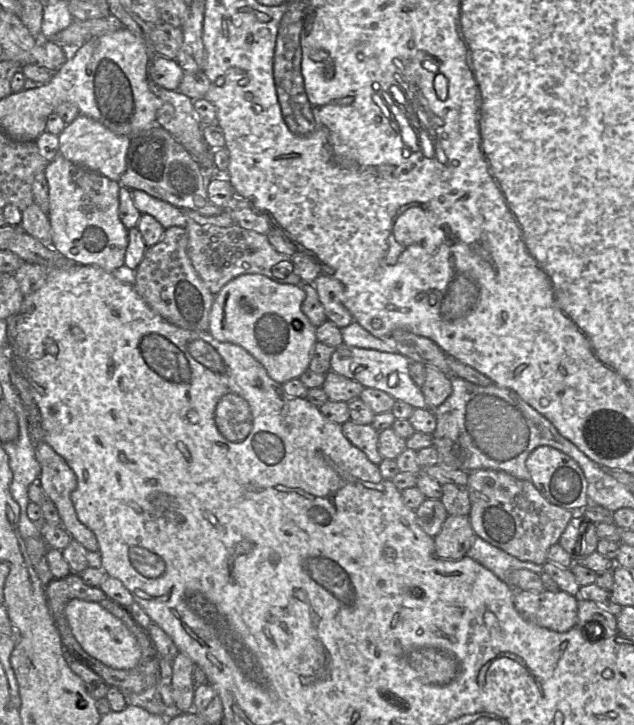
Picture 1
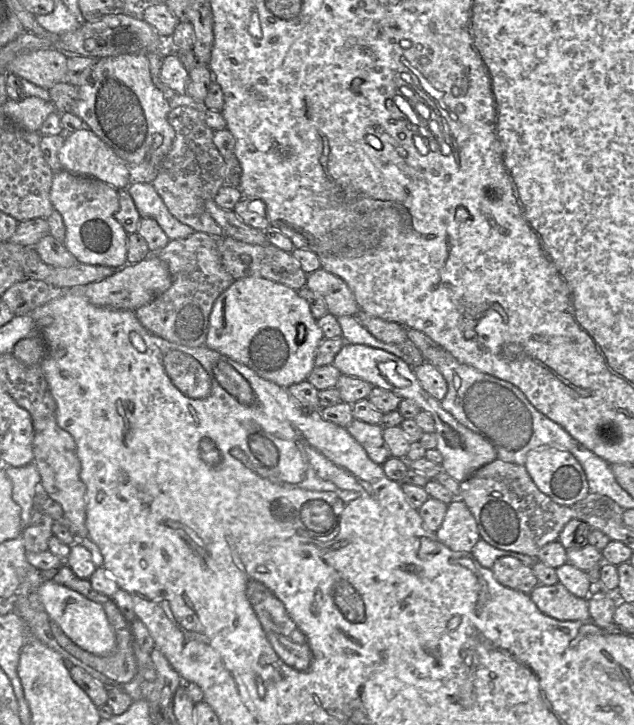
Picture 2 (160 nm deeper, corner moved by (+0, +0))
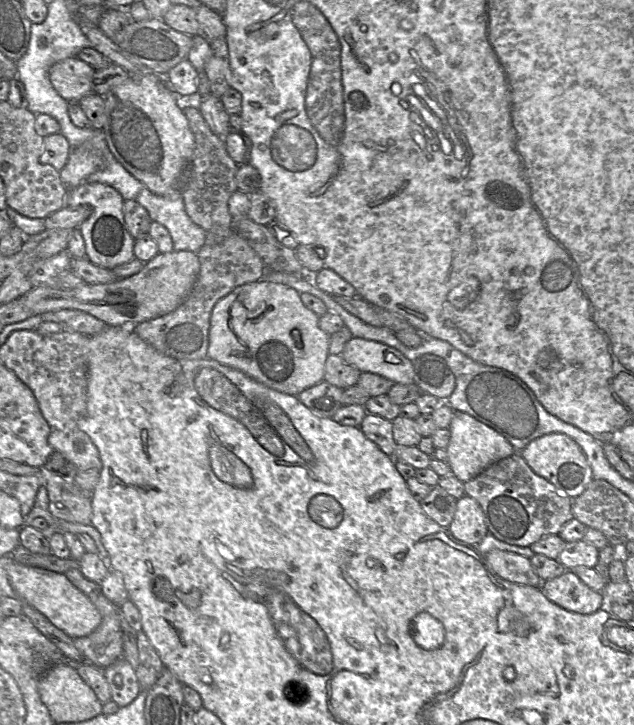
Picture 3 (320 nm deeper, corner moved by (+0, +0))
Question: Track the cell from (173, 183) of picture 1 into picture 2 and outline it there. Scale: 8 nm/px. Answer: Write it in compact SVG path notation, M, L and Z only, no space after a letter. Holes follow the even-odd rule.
M214 200L206 201L205 209L223 229L226 236L248 244L262 246L270 244L262 230L245 224L233 210L223 209Z

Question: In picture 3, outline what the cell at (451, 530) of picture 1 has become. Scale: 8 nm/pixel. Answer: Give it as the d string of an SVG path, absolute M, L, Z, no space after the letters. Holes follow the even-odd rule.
M468 495L457 499L453 520L447 528L456 540L466 545L477 545L488 534L481 506Z

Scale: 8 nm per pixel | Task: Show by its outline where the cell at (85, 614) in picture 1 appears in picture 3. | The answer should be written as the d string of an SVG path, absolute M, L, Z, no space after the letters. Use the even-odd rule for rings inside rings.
M12 556L8 557L5 571L16 596L45 615L54 626L68 636L88 636L100 625L102 615L99 610L65 574L20 564Z

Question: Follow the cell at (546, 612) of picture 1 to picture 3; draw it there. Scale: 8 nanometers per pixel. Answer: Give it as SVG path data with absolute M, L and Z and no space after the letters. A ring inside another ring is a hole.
M572 570L543 581L540 589L548 600L570 612L592 614L604 607L601 592L590 589Z

